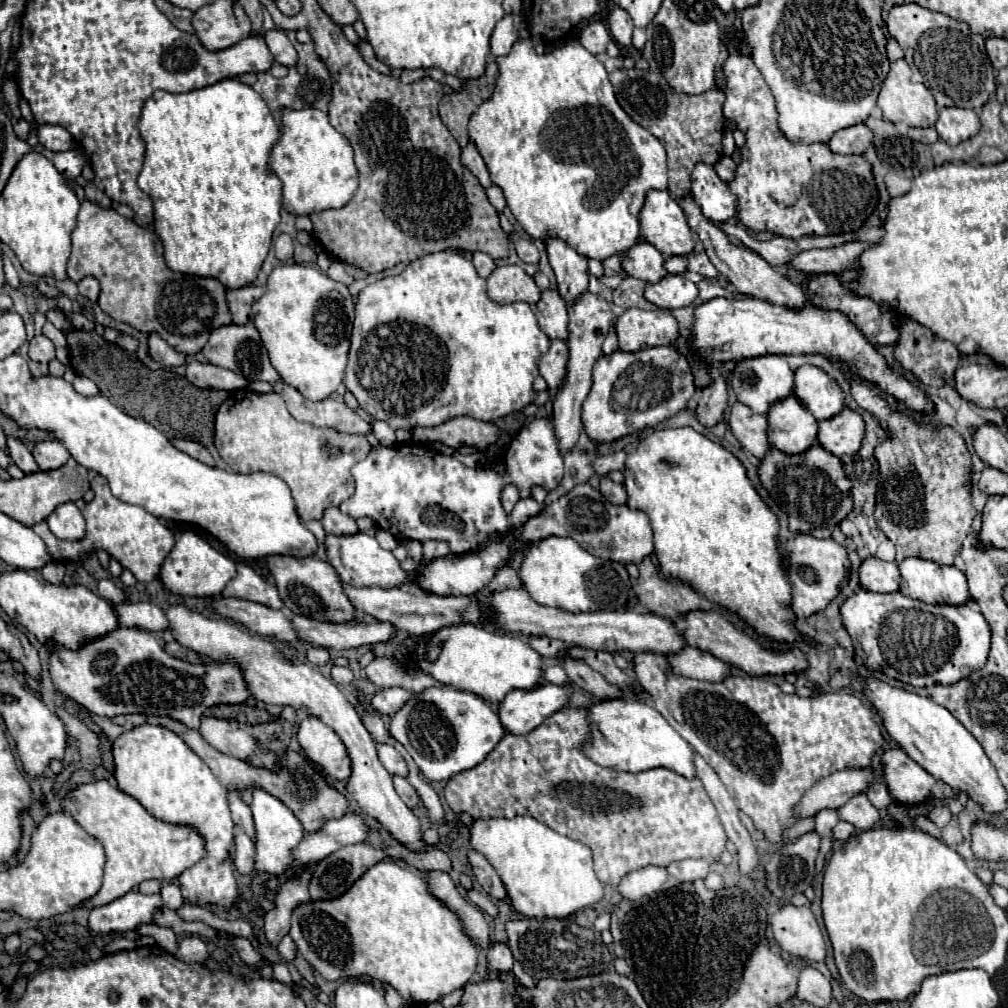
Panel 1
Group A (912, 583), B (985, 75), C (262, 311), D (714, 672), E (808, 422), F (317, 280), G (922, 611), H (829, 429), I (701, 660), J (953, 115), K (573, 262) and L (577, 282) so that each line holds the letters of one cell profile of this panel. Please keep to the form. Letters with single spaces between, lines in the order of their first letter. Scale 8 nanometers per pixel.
A
B
C F
D I
E
G
H
J
K L

